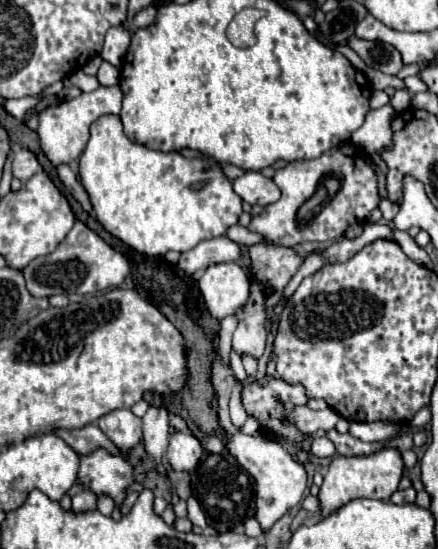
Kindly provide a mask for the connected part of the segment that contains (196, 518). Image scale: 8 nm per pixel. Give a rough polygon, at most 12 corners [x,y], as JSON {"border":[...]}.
{"border":[[187,500],[187,517],[194,526],[207,526],[200,502]]}

